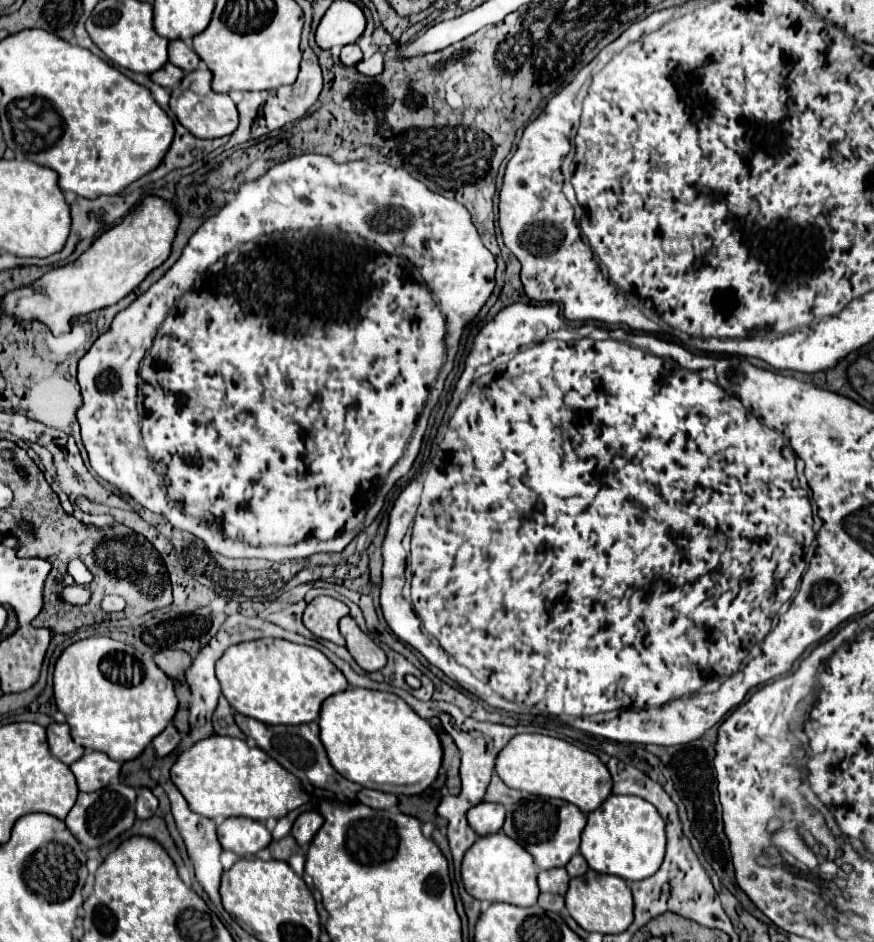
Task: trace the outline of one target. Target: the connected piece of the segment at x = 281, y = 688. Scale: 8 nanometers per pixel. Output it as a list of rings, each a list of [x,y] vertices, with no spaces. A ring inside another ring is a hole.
[[[257,639],[231,645],[215,665],[223,697],[247,717],[269,725],[301,725],[319,717],[321,703],[347,689],[343,673],[319,651],[285,639]]]

